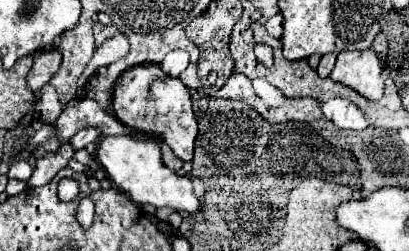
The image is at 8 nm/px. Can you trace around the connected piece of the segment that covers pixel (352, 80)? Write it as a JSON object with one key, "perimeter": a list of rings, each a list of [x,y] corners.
{"perimeter":[[[371,48],[363,52],[341,52],[329,78],[337,84],[353,88],[363,98],[379,100],[383,96],[381,66]]]}

